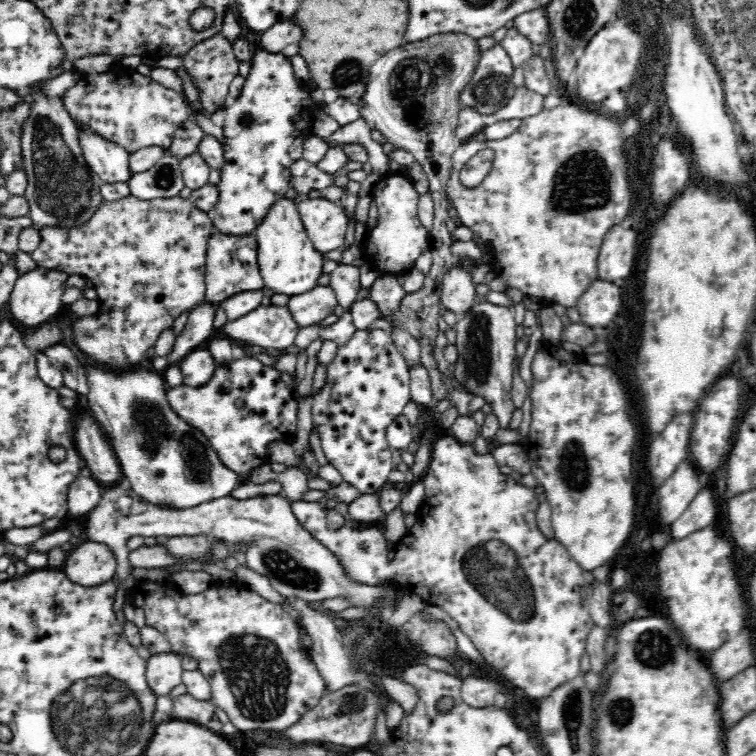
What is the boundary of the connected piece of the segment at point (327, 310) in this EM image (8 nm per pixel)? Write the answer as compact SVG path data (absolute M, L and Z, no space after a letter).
M328 284L318 285L304 294L289 297L286 307L300 328L318 325L326 316L333 314L336 305L336 295Z

